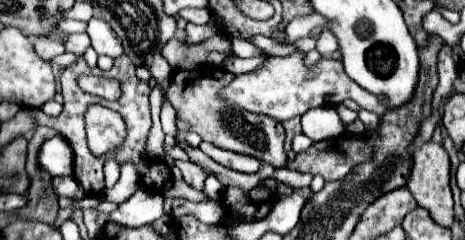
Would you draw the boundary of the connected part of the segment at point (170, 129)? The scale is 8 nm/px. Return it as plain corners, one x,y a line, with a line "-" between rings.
164,91
163,93
164,93
164,98
163,98
164,100
160,113
160,120
161,120
163,132
165,132
166,135
172,135
177,140
179,147
185,150
185,148
189,144
182,135
178,134
178,130
175,123
176,111
173,108
173,106
166,100

